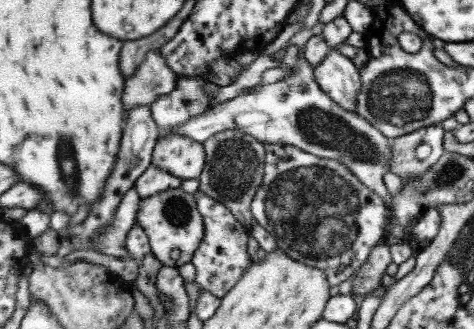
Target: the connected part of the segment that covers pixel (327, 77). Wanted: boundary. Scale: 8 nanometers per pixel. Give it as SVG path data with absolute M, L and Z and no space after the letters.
M339 46L329 48L325 58L313 69L313 79L318 87L331 97L335 105L345 111L355 111L355 95L360 82L352 60L339 52Z

